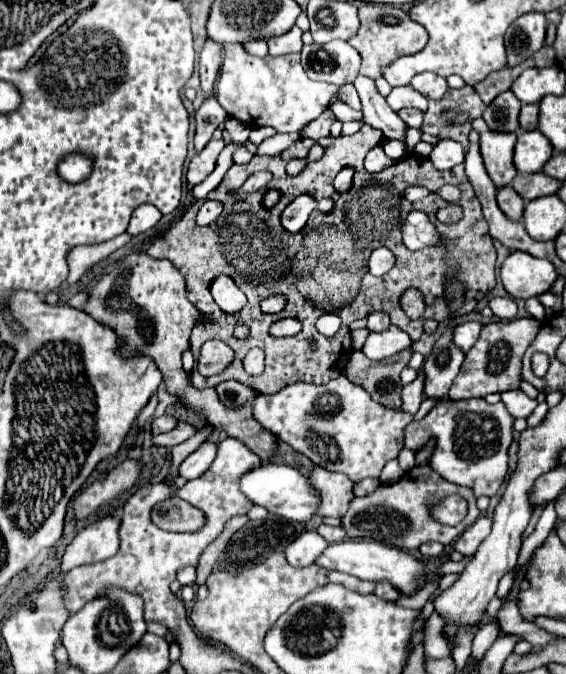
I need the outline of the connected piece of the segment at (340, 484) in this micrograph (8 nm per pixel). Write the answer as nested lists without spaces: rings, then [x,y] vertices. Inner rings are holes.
[[[322,467],[314,469],[310,481],[320,489],[320,509],[318,513],[324,517],[342,517],[346,515],[352,499],[354,499],[354,481],[350,481],[342,473],[332,473]]]

